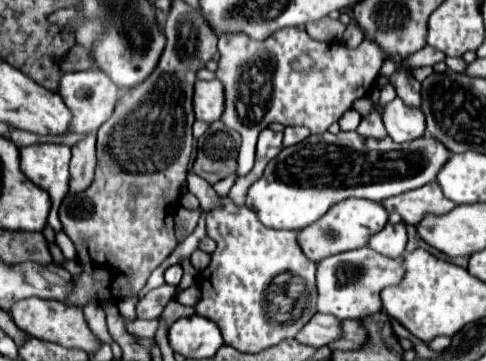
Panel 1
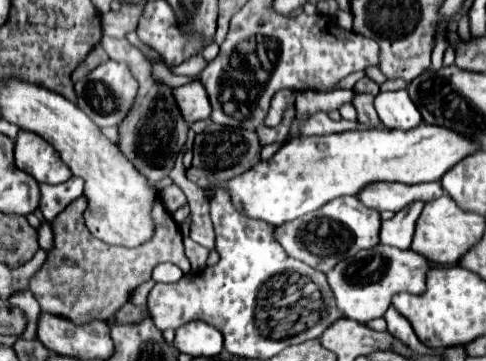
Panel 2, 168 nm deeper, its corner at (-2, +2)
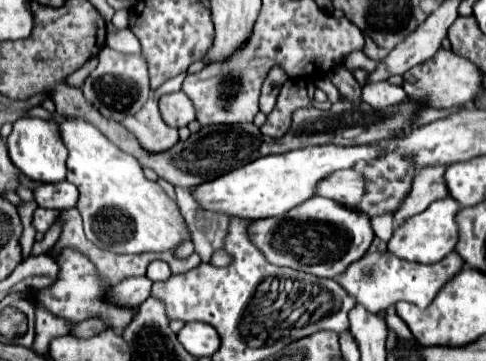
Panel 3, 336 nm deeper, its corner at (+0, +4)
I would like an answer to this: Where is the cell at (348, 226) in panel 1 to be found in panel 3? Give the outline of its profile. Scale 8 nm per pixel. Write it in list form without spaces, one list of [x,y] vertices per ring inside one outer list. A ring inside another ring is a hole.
[[[319,195],[301,203],[301,207],[295,207],[289,211],[289,215],[253,221],[249,225],[249,235],[269,259],[269,263],[331,279],[345,271],[349,263],[365,255],[375,239],[369,215]]]

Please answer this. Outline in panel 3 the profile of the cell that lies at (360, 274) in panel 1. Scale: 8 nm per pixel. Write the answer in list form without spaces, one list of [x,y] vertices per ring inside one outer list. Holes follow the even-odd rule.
[[[375,251],[375,253],[363,255],[359,261],[351,263],[337,277],[337,283],[341,287],[345,287],[345,291],[355,299],[355,303],[363,305],[369,313],[379,313],[383,309],[387,309],[389,305],[395,305],[397,301],[409,301],[419,307],[427,307],[435,299],[437,291],[463,267],[463,263],[465,261],[457,253],[447,255],[439,263],[423,265],[423,263],[411,263],[411,261],[399,259],[389,251],[383,251],[383,253]]]

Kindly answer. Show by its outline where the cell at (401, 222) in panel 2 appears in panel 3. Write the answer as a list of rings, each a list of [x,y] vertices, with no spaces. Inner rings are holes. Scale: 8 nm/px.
[[[429,167],[429,171],[419,171],[413,177],[411,191],[405,195],[405,199],[401,201],[399,209],[393,215],[393,221],[395,221],[397,227],[405,219],[425,211],[439,197],[443,199],[443,197],[449,195],[449,191],[445,187],[445,181],[443,181],[443,173],[445,173],[443,167]]]

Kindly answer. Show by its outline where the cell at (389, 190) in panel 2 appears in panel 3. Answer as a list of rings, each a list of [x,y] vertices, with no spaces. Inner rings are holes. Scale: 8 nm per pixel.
[[[337,171],[337,175],[331,175],[325,179],[325,183],[321,183],[319,195],[329,197],[345,207],[357,209],[367,195],[365,179],[357,171]]]

